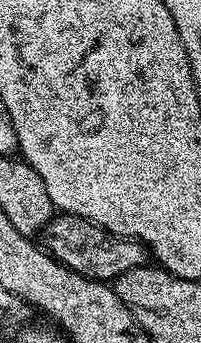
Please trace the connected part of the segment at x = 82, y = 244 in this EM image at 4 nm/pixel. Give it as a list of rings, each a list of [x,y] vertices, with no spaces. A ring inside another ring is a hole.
[[[56,212],[52,216],[50,223],[43,228],[41,245],[56,261],[68,265],[75,273],[104,283],[114,282],[125,271],[146,266],[149,261],[146,252],[135,253],[141,249],[140,242],[132,241],[130,237],[106,233],[100,225],[72,213]]]

